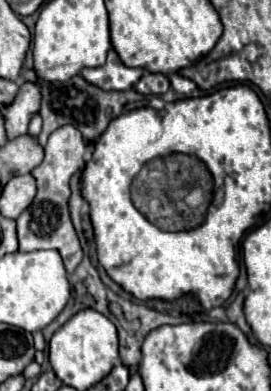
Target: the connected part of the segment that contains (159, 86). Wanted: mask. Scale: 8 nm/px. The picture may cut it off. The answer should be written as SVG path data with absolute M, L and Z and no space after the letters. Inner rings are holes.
M144 71L142 79L136 83L136 91L142 93L142 95L162 95L170 89L170 81L166 75L162 73L150 73L150 71Z

